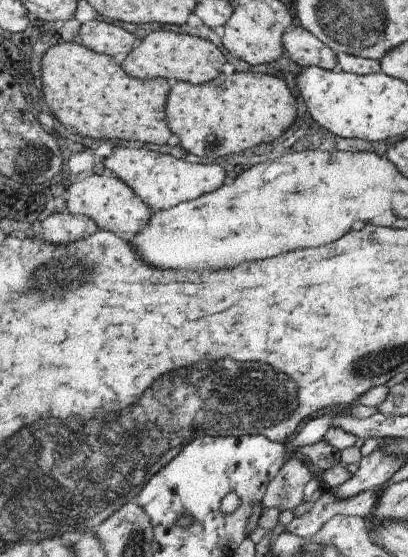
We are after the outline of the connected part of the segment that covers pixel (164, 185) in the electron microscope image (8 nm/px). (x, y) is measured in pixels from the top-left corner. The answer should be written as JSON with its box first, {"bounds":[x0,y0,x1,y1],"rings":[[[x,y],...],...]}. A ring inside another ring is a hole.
{"bounds":[103,146,227,213],"rings":[[[116,146],[113,154],[103,163],[112,175],[121,178],[147,206],[151,206],[154,213],[174,208],[181,202],[196,200],[222,188],[227,176],[227,172],[219,164],[211,161],[204,164],[191,164],[169,154],[161,154],[161,152],[153,152],[145,148]]]}

